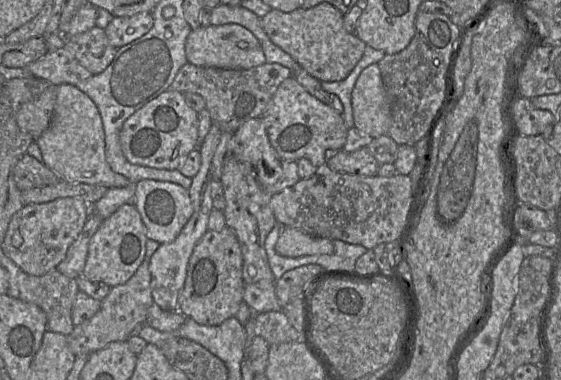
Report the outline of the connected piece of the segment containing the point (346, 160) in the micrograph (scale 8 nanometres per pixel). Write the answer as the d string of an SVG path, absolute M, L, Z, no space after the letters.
M367 147L354 152L346 152L345 150L334 152L328 156L326 165L333 171L360 176L378 175L380 168L379 162Z

